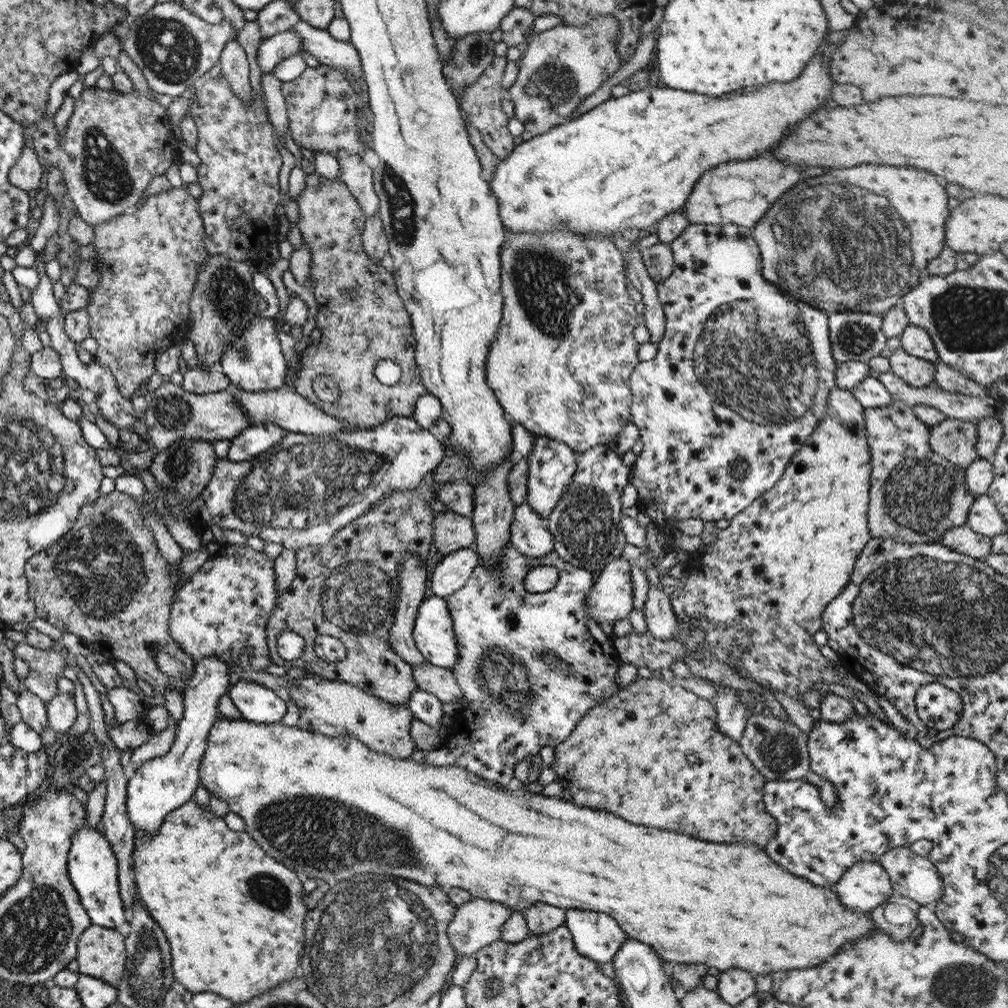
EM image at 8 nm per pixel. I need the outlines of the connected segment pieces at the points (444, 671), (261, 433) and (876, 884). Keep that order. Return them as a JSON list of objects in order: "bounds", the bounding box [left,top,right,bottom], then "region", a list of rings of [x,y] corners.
[{"bounds":[411,662,462,704],"region":[[[427,662],[411,666],[416,688],[432,694],[442,703],[456,704],[462,697],[461,689],[450,669]]]},{"bounds":[225,422,285,462],"region":[[[272,422],[250,424],[231,439],[225,458],[233,462],[252,459],[277,444],[285,433],[285,430]]]},{"bounds":[830,862,893,912],"region":[[[857,862],[850,866],[837,880],[837,883],[830,889],[833,891],[840,904],[853,912],[872,911],[876,906],[883,904],[893,892],[886,872],[879,866],[879,863]]]}]

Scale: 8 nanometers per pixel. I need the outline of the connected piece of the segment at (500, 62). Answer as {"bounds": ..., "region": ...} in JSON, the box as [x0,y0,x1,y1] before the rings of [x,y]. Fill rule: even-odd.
{"bounds":[459,57,514,160],"region":[[[495,57],[489,68],[477,77],[477,80],[471,85],[461,90],[459,108],[465,114],[467,123],[471,123],[477,128],[483,144],[499,160],[504,159],[514,147],[513,136],[507,131],[507,116],[503,113],[500,105],[501,78],[503,78],[503,69],[505,69],[506,58]]]}

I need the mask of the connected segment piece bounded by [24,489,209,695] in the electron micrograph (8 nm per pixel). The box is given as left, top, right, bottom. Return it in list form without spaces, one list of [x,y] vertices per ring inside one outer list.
[[[113,489],[113,491],[108,494],[100,494],[96,500],[93,500],[93,502],[84,504],[77,513],[73,526],[61,536],[55,544],[47,550],[34,554],[28,559],[28,562],[25,563],[24,566],[24,575],[29,582],[27,596],[34,602],[34,611],[37,618],[42,618],[45,622],[48,622],[51,626],[57,628],[57,630],[61,630],[62,633],[69,632],[69,634],[74,634],[83,642],[97,642],[97,646],[102,646],[101,650],[103,650],[110,659],[118,658],[121,662],[125,662],[127,666],[132,668],[136,678],[141,678],[143,682],[147,682],[147,684],[151,686],[153,693],[163,695],[167,686],[171,684],[169,678],[179,678],[181,674],[183,674],[183,666],[185,666],[185,672],[187,672],[185,678],[189,678],[189,674],[192,674],[192,658],[184,650],[181,650],[170,637],[168,620],[170,617],[173,595],[178,588],[182,587],[182,584],[187,582],[187,579],[192,574],[197,572],[197,569],[208,560],[208,557],[209,555],[207,554],[205,545],[202,544],[200,544],[198,551],[185,552],[181,561],[178,562],[178,572],[180,572],[180,575],[176,580],[174,574],[170,573],[170,568],[168,567],[166,560],[158,551],[150,530],[143,524],[142,515],[138,510],[136,501],[126,493]]]

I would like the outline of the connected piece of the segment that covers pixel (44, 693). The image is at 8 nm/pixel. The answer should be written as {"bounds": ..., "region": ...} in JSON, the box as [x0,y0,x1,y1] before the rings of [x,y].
{"bounds":[13,641,66,704],"region":[[[25,641],[13,643],[14,656],[27,663],[28,673],[21,682],[21,687],[40,698],[44,704],[58,692],[55,681],[61,676],[66,667],[66,656],[63,651],[55,649],[35,649]]]}

